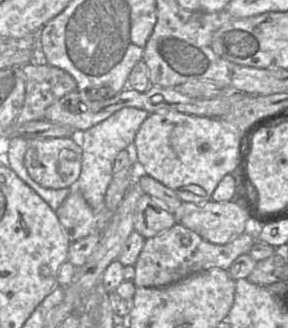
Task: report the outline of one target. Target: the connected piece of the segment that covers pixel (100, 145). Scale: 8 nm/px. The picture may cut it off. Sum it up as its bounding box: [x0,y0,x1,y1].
[75,107,150,212]

